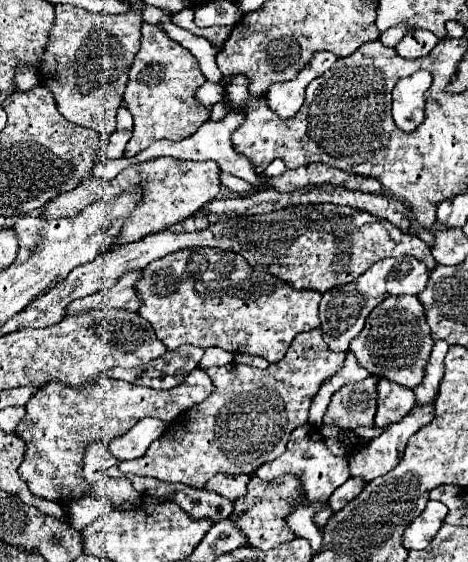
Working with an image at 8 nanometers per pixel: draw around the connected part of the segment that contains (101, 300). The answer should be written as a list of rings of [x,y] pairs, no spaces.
[[[141,269],[127,273],[125,277],[121,277],[121,281],[117,285],[113,285],[111,289],[105,291],[97,291],[89,297],[77,299],[67,307],[67,315],[73,313],[83,313],[83,311],[95,311],[95,309],[125,309],[125,311],[137,311],[137,307],[141,305],[141,299],[137,297],[135,281],[139,281],[141,277]]]

